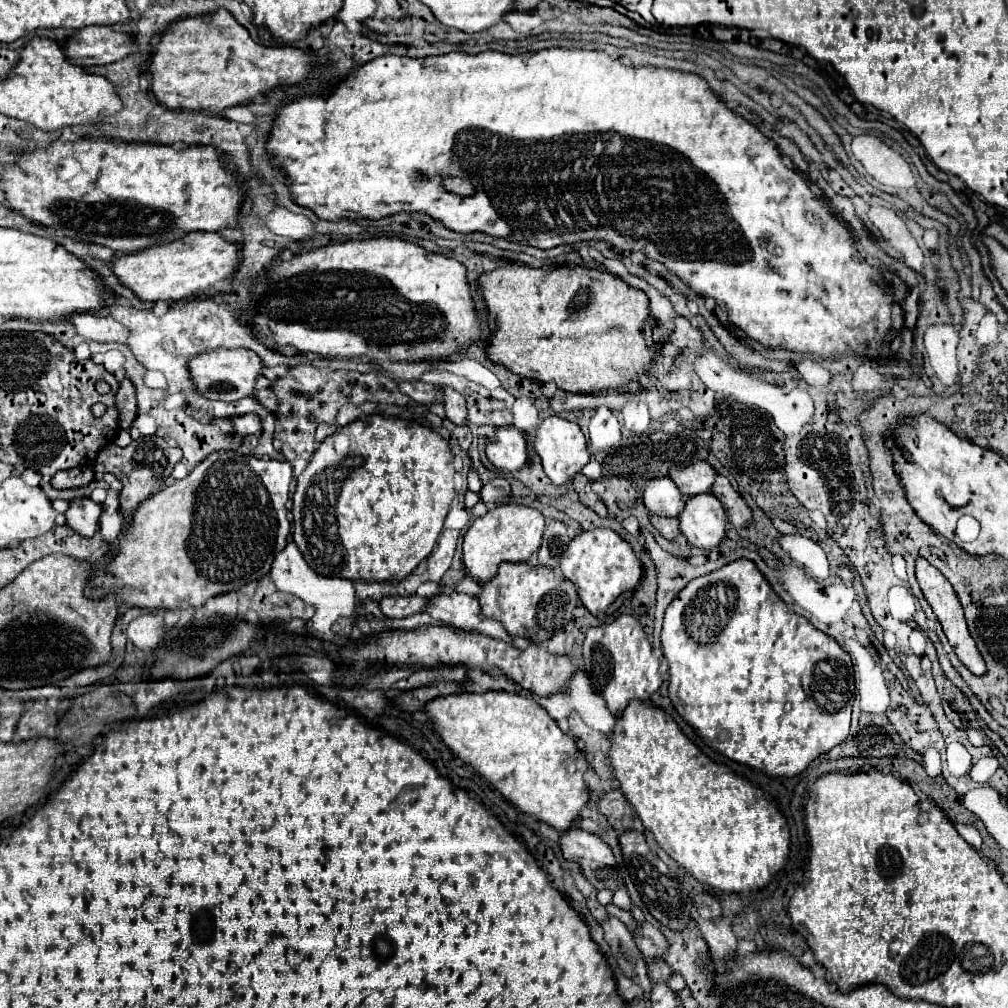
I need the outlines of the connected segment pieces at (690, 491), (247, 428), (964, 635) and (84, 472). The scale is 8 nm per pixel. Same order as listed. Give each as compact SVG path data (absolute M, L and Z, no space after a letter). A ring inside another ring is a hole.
M694 461L688 465L672 465L668 469L668 477L676 483L682 495L696 495L702 491L710 491L710 483L714 483L716 471L706 461Z
M242 415L242 417L234 417L232 419L232 425L234 425L234 433L236 435L254 435L254 433L260 433L262 425L258 423L258 417L256 415Z
M922 557L916 559L916 579L918 579L920 589L922 589L922 593L924 593L924 599L928 601L928 605L930 605L932 611L934 611L934 615L938 617L938 621L940 621L940 625L942 625L946 637L948 637L948 643L954 647L958 659L960 659L974 675L984 675L984 673L986 673L984 659L982 659L982 655L980 655L976 643L974 643L974 639L972 639L970 633L968 633L962 605L960 605L960 601L958 601L958 597L956 597L956 593L954 593L954 589L952 589L952 585L950 585L950 581L948 581L934 565L930 565L930 563L928 563L926 559L922 559Z
M74 467L66 471L58 471L52 477L52 487L56 489L72 489L72 487L86 487L94 481L94 471L90 467Z

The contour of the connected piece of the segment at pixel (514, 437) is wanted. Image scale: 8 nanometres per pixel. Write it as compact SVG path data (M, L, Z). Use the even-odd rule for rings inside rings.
M498 427L494 439L486 443L486 455L502 471L520 471L528 463L526 439L516 427Z

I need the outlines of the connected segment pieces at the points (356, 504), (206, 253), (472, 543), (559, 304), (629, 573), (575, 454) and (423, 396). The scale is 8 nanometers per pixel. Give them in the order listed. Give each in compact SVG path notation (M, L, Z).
M368 415L326 437L298 477L292 507L294 543L306 563L324 577L344 577L352 581L404 579L430 555L434 543L438 543L452 499L454 455L448 441L416 421Z
M202 231L184 235L182 239L172 241L172 243L150 245L134 253L116 253L114 259L110 261L112 273L118 277L118 281L130 291L134 291L134 295L140 301L152 301L152 303L158 299L180 301L194 293L210 293L210 287L214 287L220 281L228 281L234 275L236 265L238 265L238 245L222 239L218 233L202 233Z
M500 503L486 515L478 517L464 535L464 565L476 581L490 581L502 561L526 563L538 551L544 533L544 515L522 503Z
M510 263L482 273L478 287L488 307L488 323L494 327L486 349L488 359L512 373L542 383L554 381L564 391L590 393L592 389L616 389L638 383L640 375L654 363L654 321L648 311L648 297L612 273L584 269L580 265L534 269L522 263Z
M594 529L582 531L574 539L570 539L568 549L560 559L562 575L572 581L578 589L580 601L594 617L606 617L608 605L616 601L618 595L624 591L634 591L644 575L644 567L640 559L634 555L632 547L616 535L612 529Z
M558 415L546 417L534 435L534 449L540 455L542 467L546 475L552 479L554 485L566 485L570 479L582 471L582 467L590 461L590 453L586 449L586 439L578 427L578 423L572 423L568 419L562 419Z
M398 381L398 389L406 393L410 399L426 403L426 401L440 401L442 403L442 393L428 383L422 381Z

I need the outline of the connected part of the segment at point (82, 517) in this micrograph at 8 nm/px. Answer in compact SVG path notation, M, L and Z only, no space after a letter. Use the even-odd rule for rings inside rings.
M82 497L82 499L70 501L70 509L66 511L66 523L68 523L76 533L80 533L80 535L84 535L84 537L92 537L92 535L98 531L100 515L102 515L102 505L100 505L100 503L94 503L90 497Z

